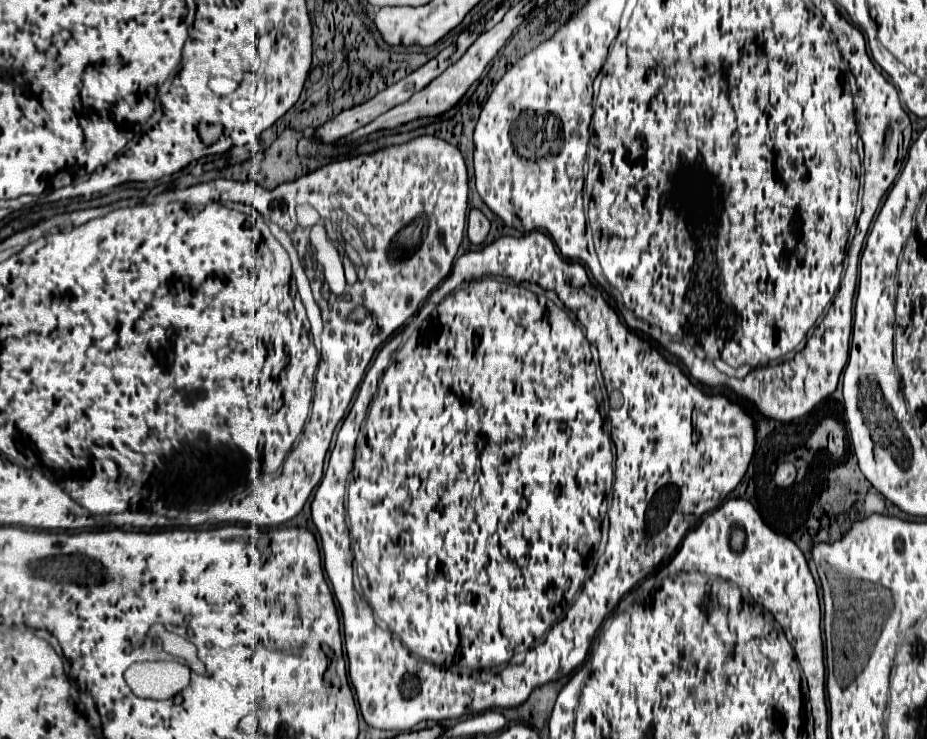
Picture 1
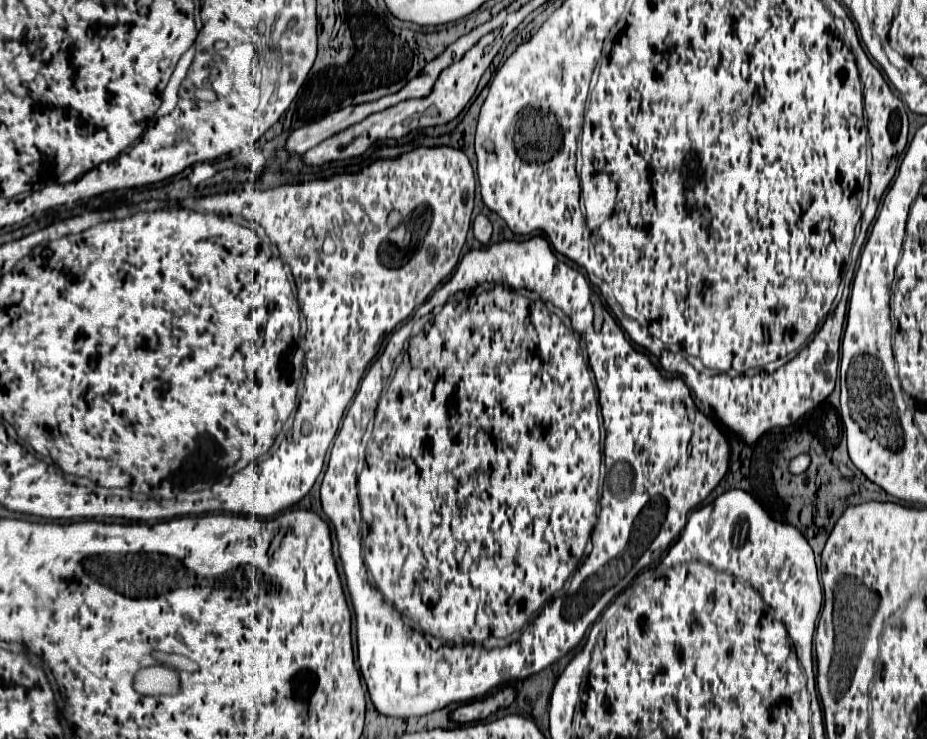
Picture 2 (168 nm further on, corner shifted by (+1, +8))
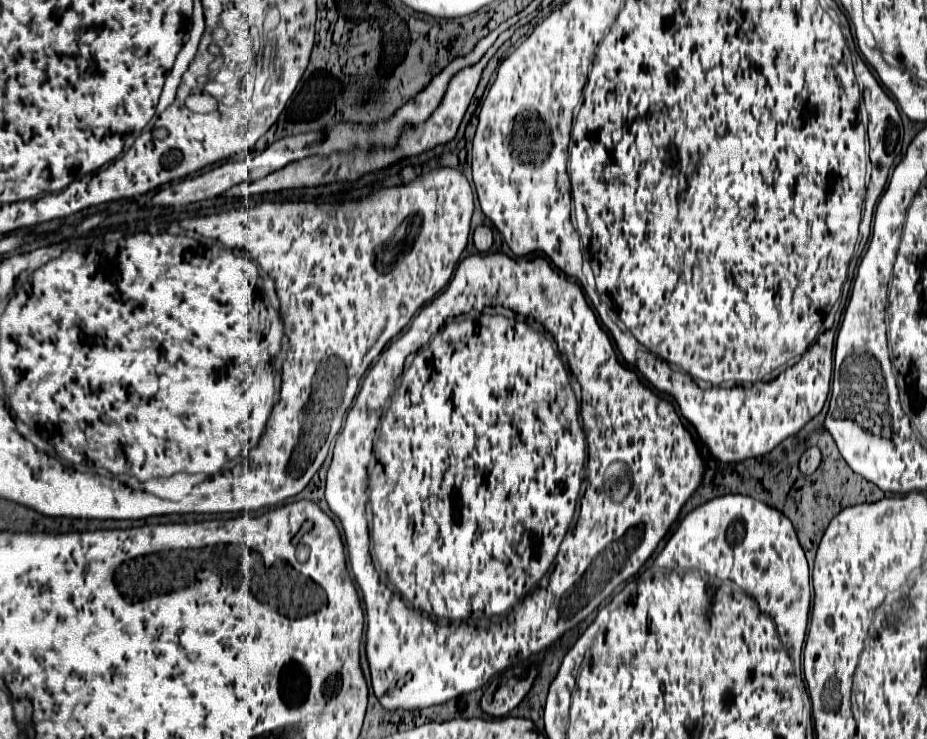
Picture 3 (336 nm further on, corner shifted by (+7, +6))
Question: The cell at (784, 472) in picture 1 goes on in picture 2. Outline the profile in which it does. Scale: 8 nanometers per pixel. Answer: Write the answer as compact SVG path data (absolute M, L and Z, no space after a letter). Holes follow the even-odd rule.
M799 454L797 458L791 460L789 470L791 470L793 474L801 474L801 472L805 472L805 470L809 468L809 464L811 464L811 456L809 456L809 454Z

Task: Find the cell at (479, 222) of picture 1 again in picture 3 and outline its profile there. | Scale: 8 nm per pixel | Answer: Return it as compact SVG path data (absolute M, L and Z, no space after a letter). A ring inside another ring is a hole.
M477 226L473 232L473 242L479 252L487 252L493 244L493 232L487 226Z

